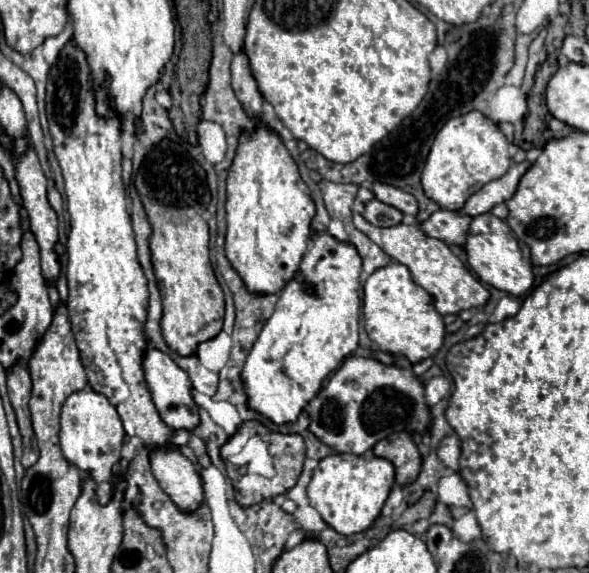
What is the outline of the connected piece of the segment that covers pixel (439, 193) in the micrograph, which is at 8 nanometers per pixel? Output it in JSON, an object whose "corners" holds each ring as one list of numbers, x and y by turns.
{"corners":[[479,110,451,118,451,122,447,122,435,136,435,142,427,156,425,170,421,174,425,194,445,210,459,210,463,202,475,190,479,190,479,186,501,178,509,170,511,156,507,152,507,146,509,142,499,126,495,126,495,122,491,122]]}

